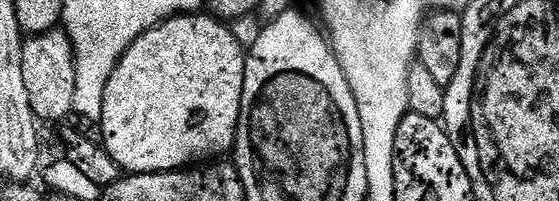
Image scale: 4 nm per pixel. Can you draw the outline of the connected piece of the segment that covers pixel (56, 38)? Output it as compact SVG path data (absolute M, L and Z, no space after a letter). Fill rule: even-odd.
M52 29L41 35L30 36L23 45L23 68L29 104L36 119L43 123L62 124L75 110L73 89L77 79L75 50L67 32L63 29Z

